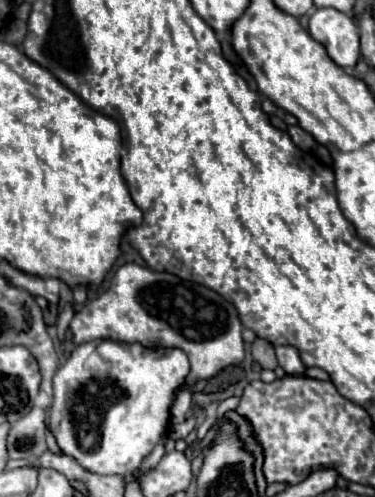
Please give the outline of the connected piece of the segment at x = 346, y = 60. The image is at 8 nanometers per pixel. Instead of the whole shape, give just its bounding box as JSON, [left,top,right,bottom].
[309,8,359,68]

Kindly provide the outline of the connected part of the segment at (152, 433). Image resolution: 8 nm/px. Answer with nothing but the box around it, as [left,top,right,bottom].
[51,340,191,480]

